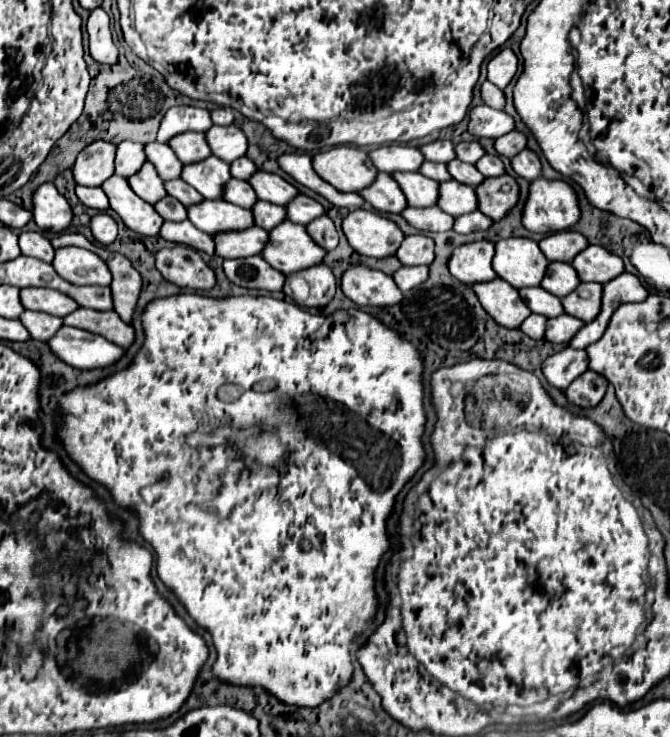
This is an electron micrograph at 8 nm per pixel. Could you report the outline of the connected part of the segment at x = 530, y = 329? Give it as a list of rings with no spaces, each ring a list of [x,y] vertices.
[[[529,315],[529,317],[521,323],[519,329],[521,329],[525,335],[529,335],[531,339],[543,339],[545,323],[547,323],[547,319],[543,319],[543,317],[539,317],[539,315]]]

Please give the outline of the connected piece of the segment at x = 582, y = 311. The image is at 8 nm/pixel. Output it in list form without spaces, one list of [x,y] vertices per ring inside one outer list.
[[[581,283],[575,291],[571,291],[567,297],[563,297],[561,303],[563,303],[563,309],[567,315],[573,315],[587,323],[587,321],[593,321],[595,315],[599,315],[601,293],[603,293],[603,285]]]

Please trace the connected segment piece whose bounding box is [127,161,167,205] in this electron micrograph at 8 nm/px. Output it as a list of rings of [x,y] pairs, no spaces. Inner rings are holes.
[[[149,161],[143,163],[143,167],[139,169],[139,173],[127,177],[127,181],[129,181],[129,187],[131,187],[143,201],[147,201],[147,203],[151,203],[151,205],[155,205],[159,199],[163,199],[163,197],[167,195],[165,187],[163,187],[163,179],[157,175],[155,167],[153,167]]]

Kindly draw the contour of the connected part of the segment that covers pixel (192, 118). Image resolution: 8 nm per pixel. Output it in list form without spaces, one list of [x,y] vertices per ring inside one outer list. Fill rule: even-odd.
[[[171,107],[169,113],[163,117],[157,141],[167,143],[171,137],[185,133],[185,131],[207,131],[211,127],[211,117],[207,109],[199,107]]]

